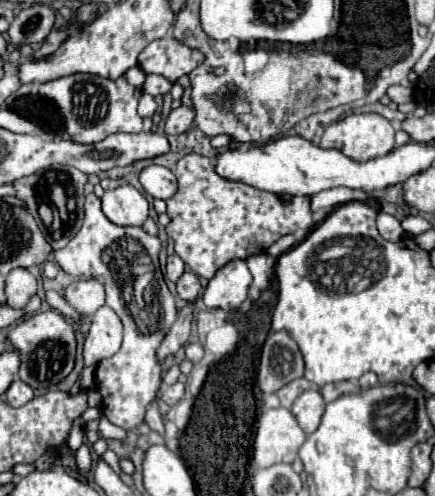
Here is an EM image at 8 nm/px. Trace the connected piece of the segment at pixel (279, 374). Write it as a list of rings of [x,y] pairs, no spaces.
[[[288,330],[272,332],[262,348],[258,386],[262,392],[276,392],[284,384],[304,376],[304,358]]]

